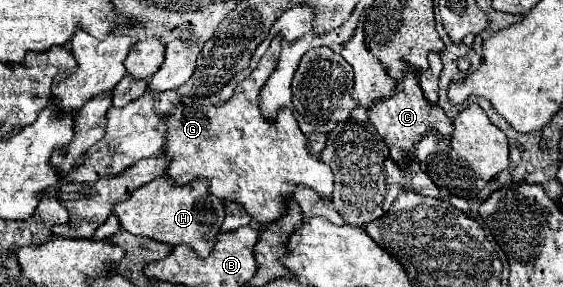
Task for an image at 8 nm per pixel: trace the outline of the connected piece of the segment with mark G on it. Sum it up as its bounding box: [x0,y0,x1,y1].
[165,37,333,225]

